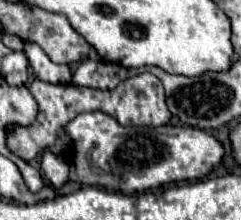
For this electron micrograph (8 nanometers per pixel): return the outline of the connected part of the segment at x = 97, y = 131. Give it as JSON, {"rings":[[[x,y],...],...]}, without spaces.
{"rings":[[[92,111],[76,115],[66,123],[64,131],[72,139],[74,147],[70,181],[82,185],[104,185],[128,195],[164,183],[202,179],[224,157],[220,143],[212,135],[188,125],[122,127],[110,115]]]}

